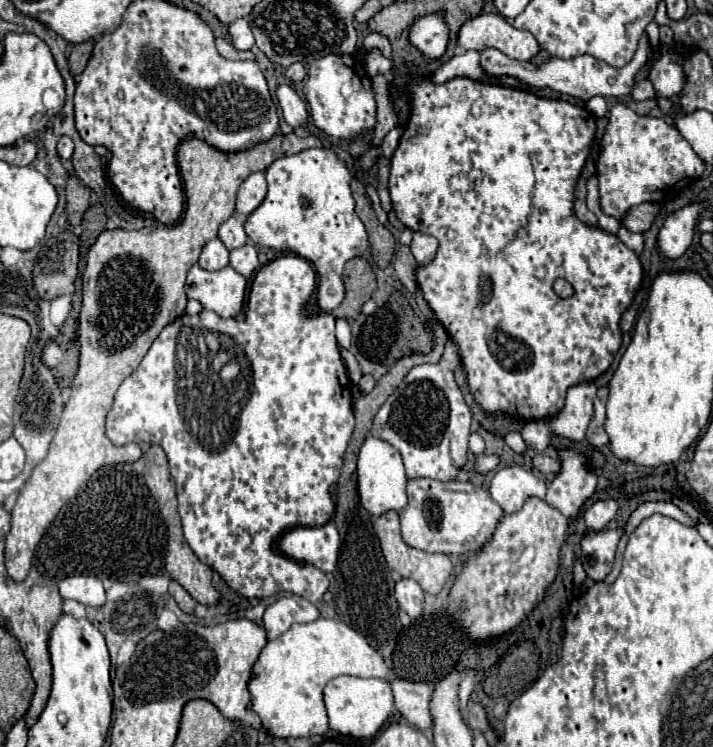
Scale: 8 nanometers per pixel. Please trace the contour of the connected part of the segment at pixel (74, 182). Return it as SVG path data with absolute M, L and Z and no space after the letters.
M72 173L66 185L66 213L68 223L72 227L76 227L82 221L82 215L86 213L88 205L90 205L90 187L82 185L80 179Z

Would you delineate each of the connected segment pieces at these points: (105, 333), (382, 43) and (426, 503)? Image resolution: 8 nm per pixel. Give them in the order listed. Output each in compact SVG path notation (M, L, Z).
M274 135L268 141L258 143L252 149L246 151L230 151L224 153L212 145L208 145L204 139L184 139L178 147L178 165L184 181L184 191L186 191L186 211L182 219L176 225L154 225L154 227L142 227L138 231L128 231L128 229L106 229L98 235L96 243L88 251L88 265L84 271L84 305L80 311L78 319L78 339L80 339L80 367L78 373L72 381L72 395L64 407L60 425L56 429L56 435L50 445L50 453L36 467L26 481L18 503L12 509L12 529L6 537L6 571L14 581L24 581L32 557L36 551L36 545L40 543L42 535L50 527L50 523L56 519L60 513L62 505L66 505L70 499L74 499L88 483L92 473L100 469L102 465L114 465L114 463L134 463L140 459L142 451L138 443L128 443L122 447L116 447L110 443L106 437L104 421L106 413L112 407L114 393L120 387L120 383L138 367L142 357L146 355L148 347L156 339L156 335L172 323L176 317L184 315L186 307L186 273L188 269L198 263L198 255L202 247L216 239L218 227L234 213L234 203L236 203L236 193L240 183L254 171L264 171L280 153L282 153L282 135Z
M368 33L366 37L364 37L364 51L374 51L374 49L378 49L384 57L392 57L392 47L390 47L390 43L388 43L388 39L384 39L384 35L376 35L376 33Z
M414 479L408 481L408 507L400 515L402 539L426 553L464 555L478 551L496 531L504 511L496 505L486 489L474 487L464 481L436 481L436 479Z

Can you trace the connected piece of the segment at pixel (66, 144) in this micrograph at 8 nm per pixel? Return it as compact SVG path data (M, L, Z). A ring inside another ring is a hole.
M60 137L56 151L58 151L58 155L60 155L62 159L70 159L72 153L74 153L74 143L72 143L72 139L70 139L70 137Z

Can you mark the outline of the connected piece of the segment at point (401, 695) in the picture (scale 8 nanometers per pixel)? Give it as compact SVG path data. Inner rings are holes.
M388 679L394 693L394 707L402 717L406 717L418 729L430 729L432 717L428 711L428 699L432 695L432 685L414 683L404 679Z

